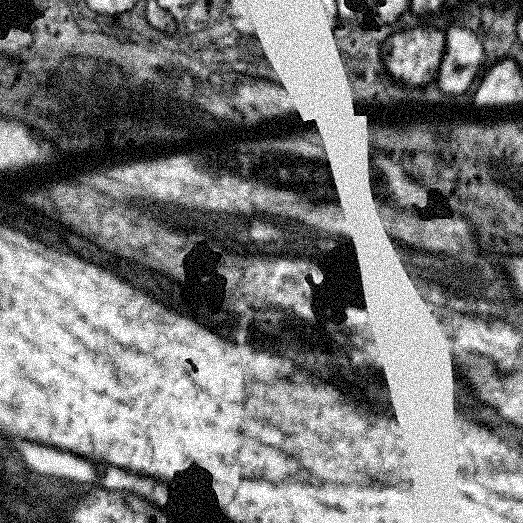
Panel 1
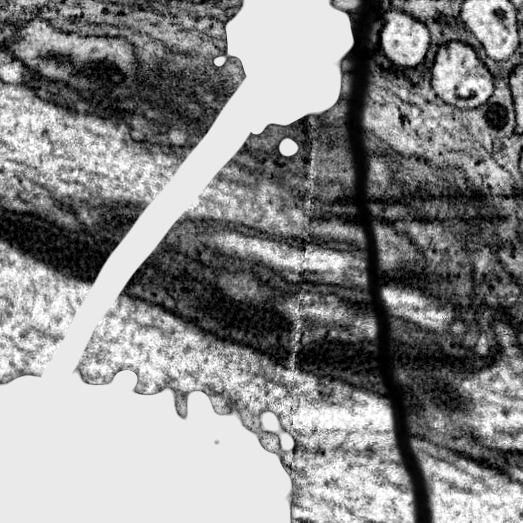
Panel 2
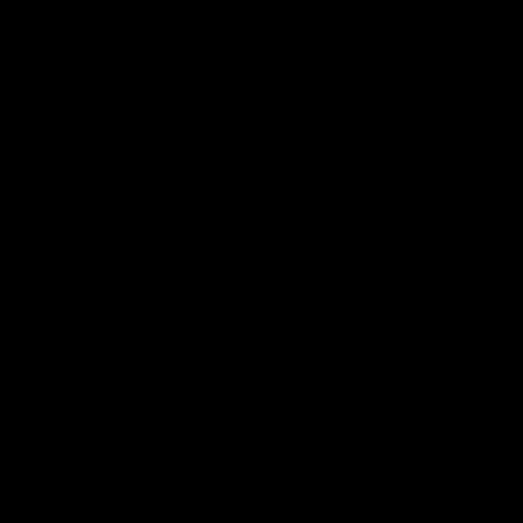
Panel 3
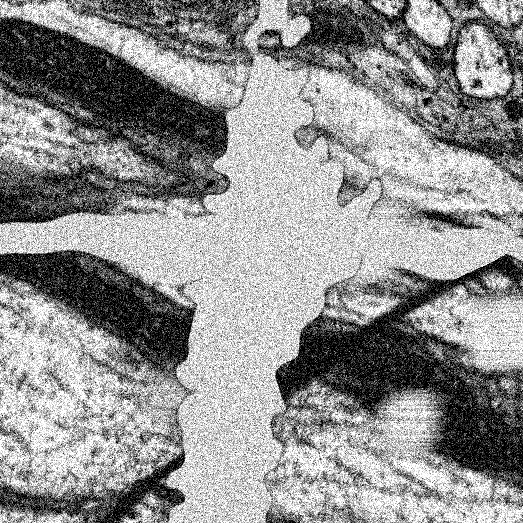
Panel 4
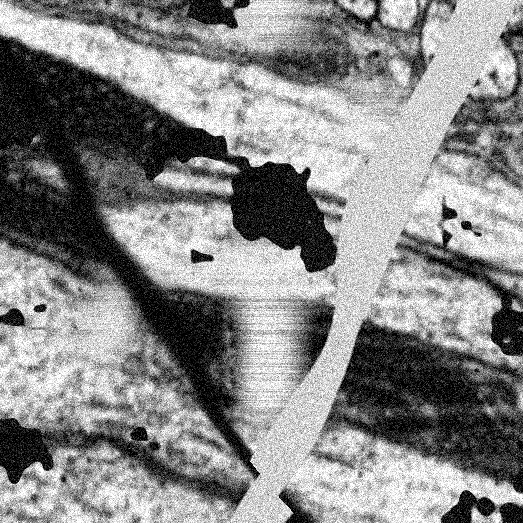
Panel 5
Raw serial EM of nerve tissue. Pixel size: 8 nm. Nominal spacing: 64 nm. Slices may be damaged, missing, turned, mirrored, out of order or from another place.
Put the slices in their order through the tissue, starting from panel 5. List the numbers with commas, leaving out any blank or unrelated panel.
5, 4, 2, 1

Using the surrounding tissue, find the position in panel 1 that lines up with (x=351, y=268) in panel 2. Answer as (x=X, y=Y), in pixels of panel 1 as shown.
(x=298, y=235)

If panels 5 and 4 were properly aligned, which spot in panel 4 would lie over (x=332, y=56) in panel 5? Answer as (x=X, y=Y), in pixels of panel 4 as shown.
(x=352, y=38)

